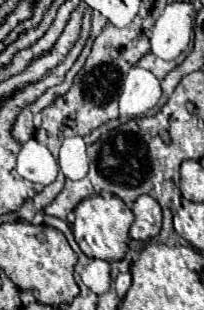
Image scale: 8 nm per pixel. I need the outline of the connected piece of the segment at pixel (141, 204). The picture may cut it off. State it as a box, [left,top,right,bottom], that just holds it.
[130,196,162,240]

